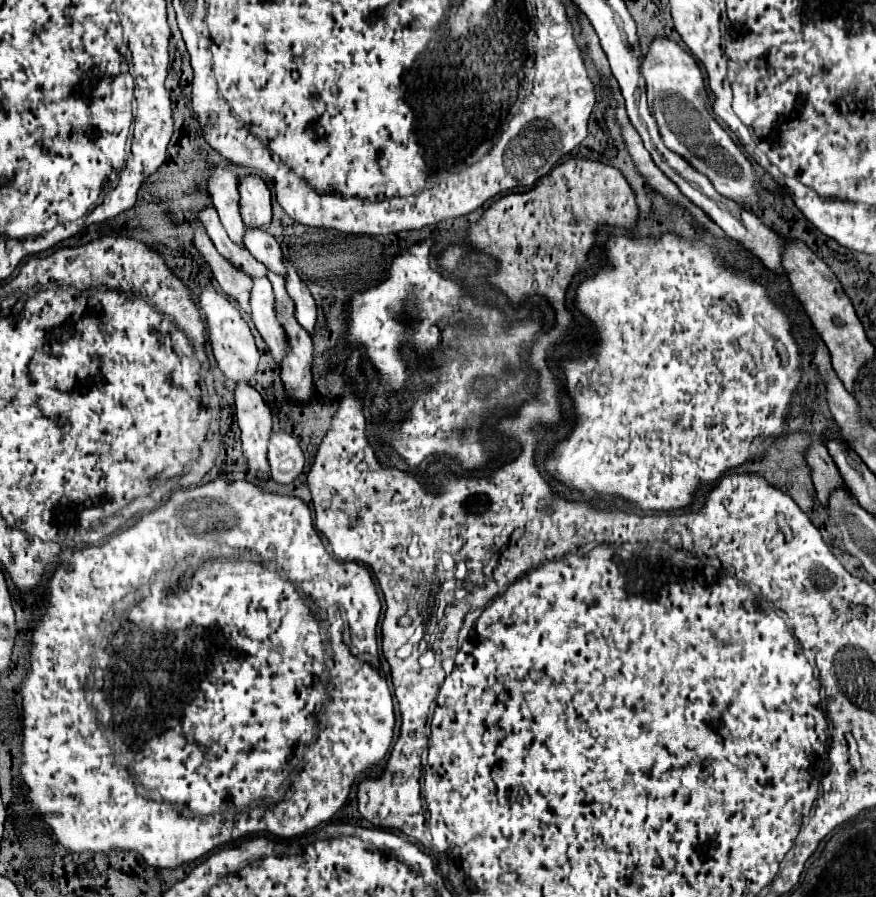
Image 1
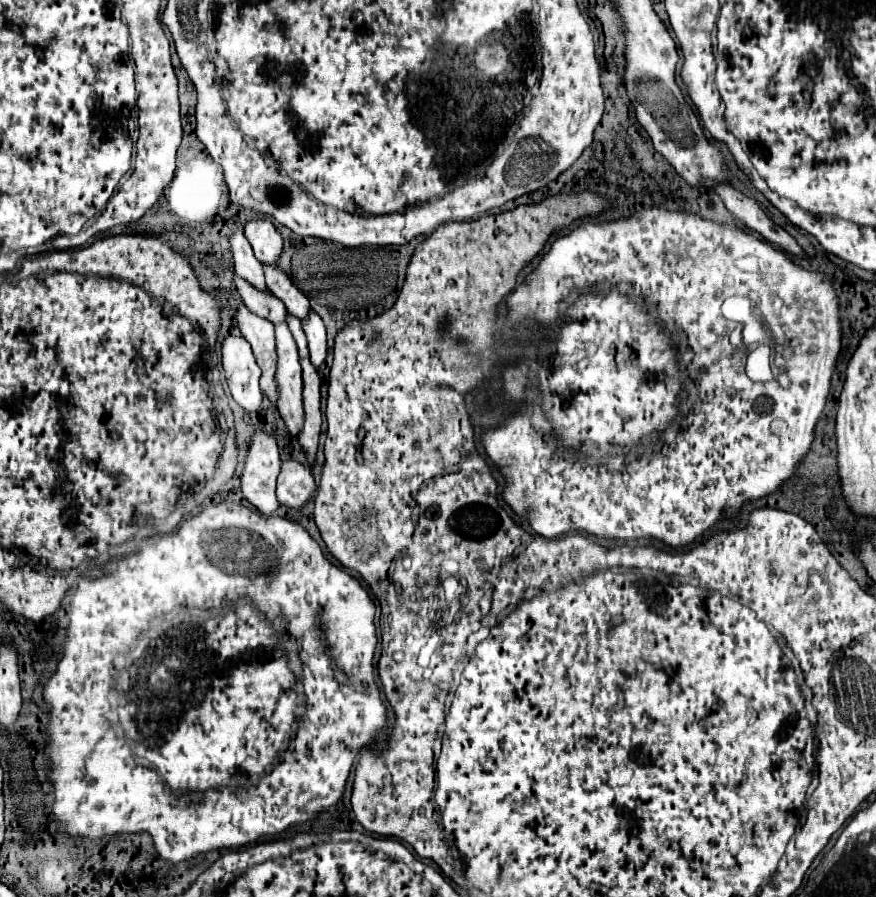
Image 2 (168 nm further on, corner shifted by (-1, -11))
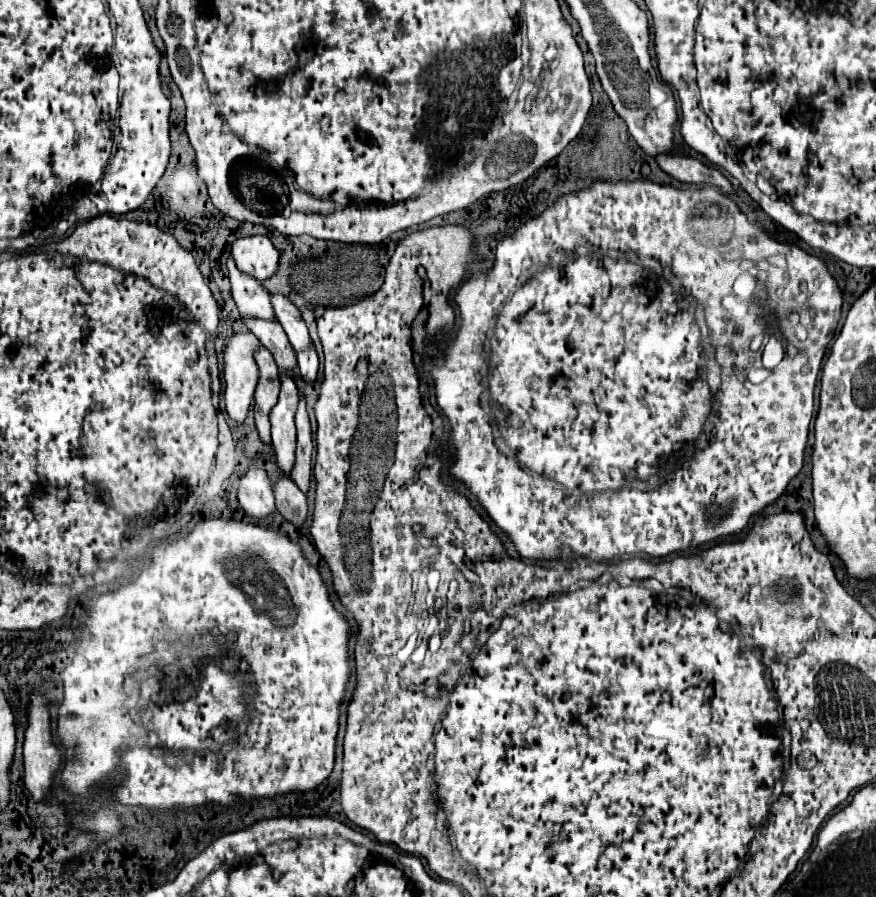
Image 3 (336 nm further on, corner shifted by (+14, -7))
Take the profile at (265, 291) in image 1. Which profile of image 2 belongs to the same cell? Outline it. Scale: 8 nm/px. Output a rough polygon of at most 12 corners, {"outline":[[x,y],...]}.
{"outline":[[275,323],[277,409],[303,425],[303,381],[287,323]]}

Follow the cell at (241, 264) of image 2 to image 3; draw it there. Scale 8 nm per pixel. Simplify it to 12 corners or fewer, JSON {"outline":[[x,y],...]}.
{"outline":[[228,271],[232,297],[240,315],[276,319],[268,291],[238,271]]}

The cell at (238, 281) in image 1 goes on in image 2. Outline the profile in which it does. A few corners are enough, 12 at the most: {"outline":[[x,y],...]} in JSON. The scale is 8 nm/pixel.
{"outline":[[237,305],[237,323],[261,367],[261,391],[277,403],[273,323]]}

